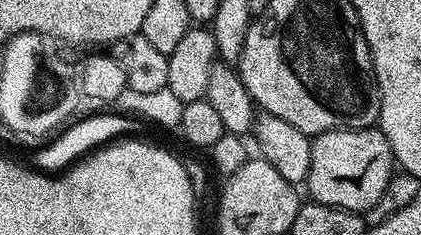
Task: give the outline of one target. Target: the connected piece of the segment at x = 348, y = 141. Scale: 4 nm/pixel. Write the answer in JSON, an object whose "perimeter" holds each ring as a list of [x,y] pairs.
{"perimeter":[[[379,127],[339,128],[312,140],[306,189],[317,204],[363,214],[378,202],[378,198],[382,198],[393,175],[394,157],[388,139]]]}

